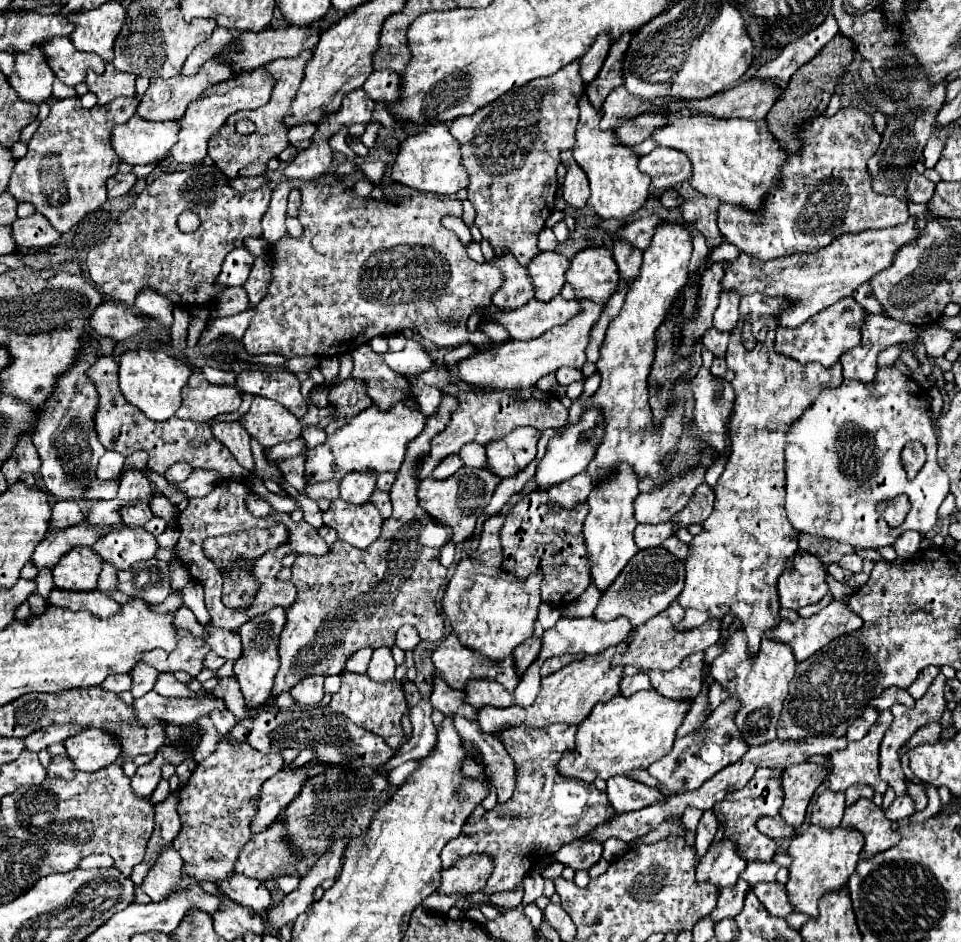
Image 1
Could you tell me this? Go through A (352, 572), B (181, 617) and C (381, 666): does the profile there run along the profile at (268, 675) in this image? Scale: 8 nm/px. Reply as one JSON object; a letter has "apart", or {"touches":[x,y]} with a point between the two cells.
{"A":{"touches":[278,650]},"B":"apart","C":"apart"}

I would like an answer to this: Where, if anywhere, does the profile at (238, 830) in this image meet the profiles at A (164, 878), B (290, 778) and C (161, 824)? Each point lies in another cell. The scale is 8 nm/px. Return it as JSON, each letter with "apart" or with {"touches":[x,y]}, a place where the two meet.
{"A":{"touches":[179,855]},"B":{"touches":[259,798]},"C":{"touches":[178,814]}}

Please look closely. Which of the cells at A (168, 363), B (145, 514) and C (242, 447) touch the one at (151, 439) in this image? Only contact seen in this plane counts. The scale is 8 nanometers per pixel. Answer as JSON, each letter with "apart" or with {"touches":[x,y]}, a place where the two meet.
{"A":{"touches":[133,404]},"B":"apart","C":{"touches":[228,450]}}

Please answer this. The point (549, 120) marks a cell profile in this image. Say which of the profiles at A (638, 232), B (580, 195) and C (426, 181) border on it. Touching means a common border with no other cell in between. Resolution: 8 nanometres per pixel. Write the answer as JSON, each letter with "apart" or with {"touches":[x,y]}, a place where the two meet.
{"A":"apart","B":{"touches":[561,152]},"C":{"touches":[460,154]}}

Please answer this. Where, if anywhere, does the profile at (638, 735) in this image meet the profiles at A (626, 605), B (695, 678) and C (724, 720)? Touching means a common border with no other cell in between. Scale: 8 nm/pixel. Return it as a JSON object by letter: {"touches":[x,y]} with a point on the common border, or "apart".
{"A":"apart","B":{"touches":[670,698]},"C":{"touches":[663,756]}}

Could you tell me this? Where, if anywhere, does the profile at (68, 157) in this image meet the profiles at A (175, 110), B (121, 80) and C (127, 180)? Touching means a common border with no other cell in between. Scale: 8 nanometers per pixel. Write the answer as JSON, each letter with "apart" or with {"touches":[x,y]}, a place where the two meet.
{"A":{"touches":[137,105]},"B":{"touches":[116,98]},"C":{"touches":[105,184]}}

